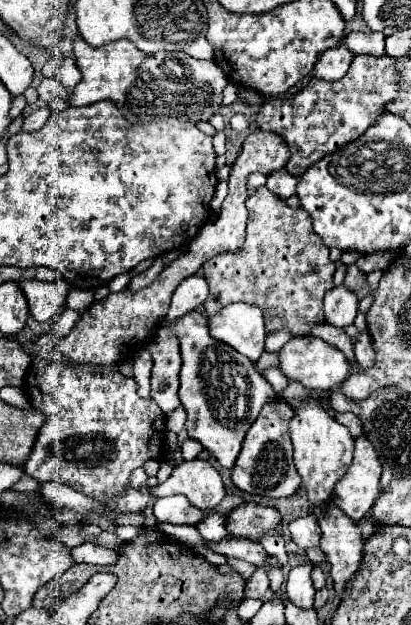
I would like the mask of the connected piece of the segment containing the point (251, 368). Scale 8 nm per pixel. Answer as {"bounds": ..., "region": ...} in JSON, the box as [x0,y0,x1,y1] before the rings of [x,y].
{"bounds":[168,313,276,469],"region":[[[186,313],[178,321],[170,321],[168,329],[176,335],[182,355],[178,397],[188,413],[188,437],[202,443],[222,467],[232,469],[250,425],[256,421],[262,405],[276,399],[276,393],[248,357],[210,337],[208,319],[202,313]]]}

